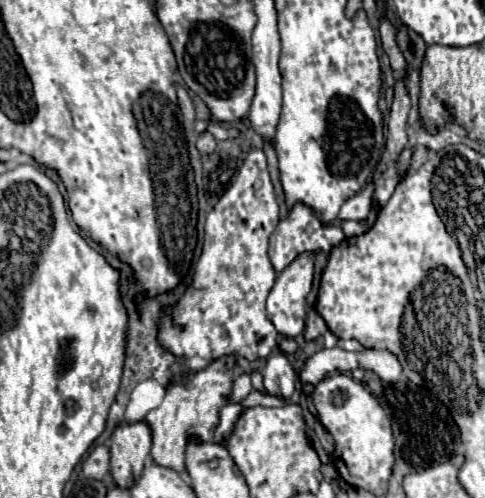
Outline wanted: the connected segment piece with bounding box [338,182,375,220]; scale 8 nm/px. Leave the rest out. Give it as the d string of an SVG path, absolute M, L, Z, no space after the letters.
M368 183L364 190L360 190L356 196L346 200L346 204L340 210L340 220L366 220L372 206L372 196L375 185Z

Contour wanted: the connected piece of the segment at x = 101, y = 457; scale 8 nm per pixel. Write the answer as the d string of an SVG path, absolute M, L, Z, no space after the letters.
M96 446L90 452L88 460L82 464L82 474L92 480L104 480L110 474L110 454L106 446Z

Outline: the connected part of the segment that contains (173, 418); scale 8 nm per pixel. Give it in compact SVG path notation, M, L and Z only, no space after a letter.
M228 354L212 360L208 368L188 374L184 380L176 380L166 386L166 396L158 408L148 412L144 418L152 430L152 460L160 466L168 466L176 472L184 470L186 438L198 436L200 440L212 440L220 420L220 410L230 402L234 378L230 372L220 372L222 366L236 366L236 356Z

